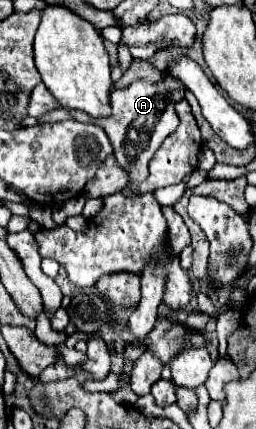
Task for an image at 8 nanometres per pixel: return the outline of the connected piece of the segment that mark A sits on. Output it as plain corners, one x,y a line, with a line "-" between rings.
165,77
163,85
147,85
141,81
131,83
127,89
111,89
111,115
109,117
99,117
93,119
83,111
73,111
67,107
55,109
55,113
47,113
47,117
41,117
39,121
43,123
55,123
63,119
77,119
81,123
97,123
105,129
113,149
115,149
115,161
117,165
127,173
129,183
139,185
147,175
149,175
149,161
153,153
159,149
163,139
175,131
179,125
179,117
175,113
175,101
181,99
181,91
185,89
179,85
179,81

